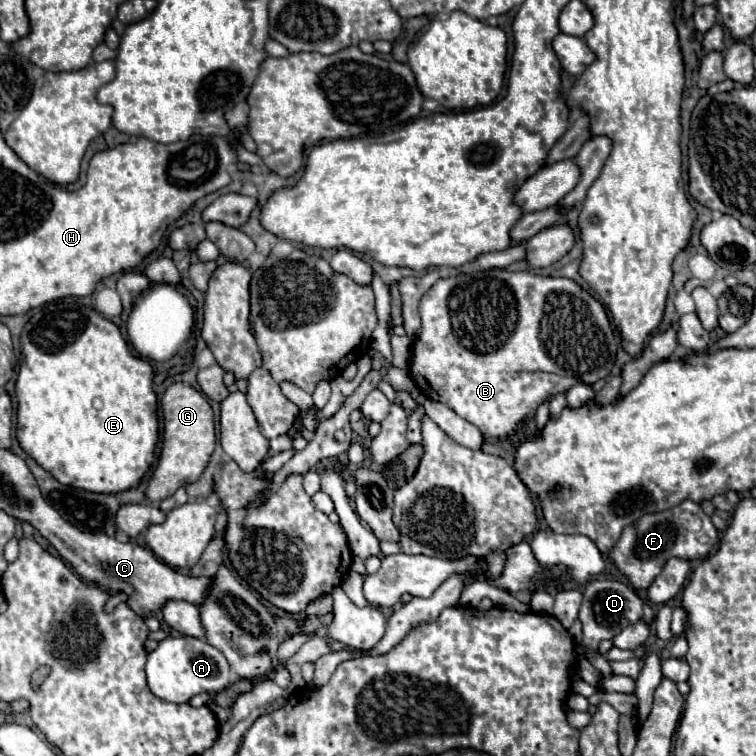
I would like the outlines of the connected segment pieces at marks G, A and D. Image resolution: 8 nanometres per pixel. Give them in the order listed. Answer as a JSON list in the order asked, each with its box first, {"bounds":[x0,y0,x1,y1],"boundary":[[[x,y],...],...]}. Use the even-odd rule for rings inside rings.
[{"bounds":[146,383,216,503],"boundary":[[[172,383],[162,395],[162,411],[164,411],[162,451],[160,451],[158,467],[154,469],[154,475],[146,489],[146,497],[156,503],[170,497],[176,489],[198,481],[216,445],[214,411],[208,399],[194,387],[184,385],[184,383]]]},{"bounds":[146,637,230,703],"boundary":[[[166,637],[148,655],[146,679],[150,691],[162,701],[188,703],[190,697],[210,691],[218,693],[230,685],[230,667],[224,655],[204,639],[196,637]]]},{"bounds":[580,581,644,653],"boundary":[[[590,581],[584,589],[584,601],[580,607],[580,621],[584,629],[584,637],[582,637],[584,653],[588,651],[598,653],[600,641],[612,639],[624,627],[642,619],[642,607],[644,607],[642,599],[630,585],[620,583],[620,581]]]}]

